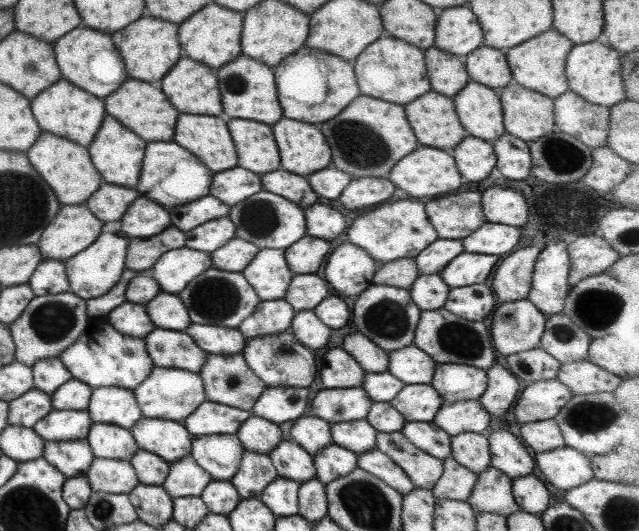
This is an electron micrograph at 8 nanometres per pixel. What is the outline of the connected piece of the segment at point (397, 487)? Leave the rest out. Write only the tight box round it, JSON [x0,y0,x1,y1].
[356,448,414,495]

